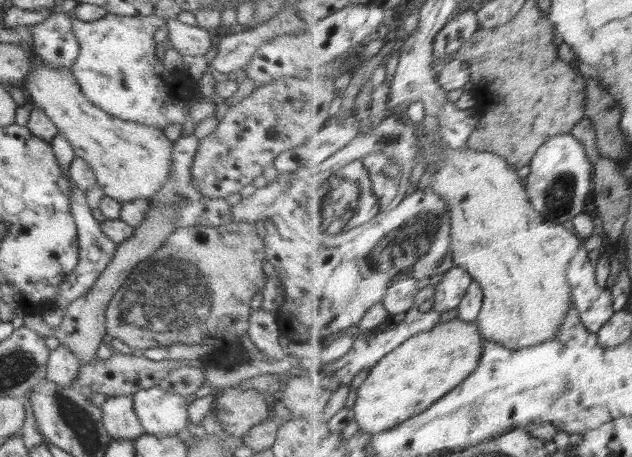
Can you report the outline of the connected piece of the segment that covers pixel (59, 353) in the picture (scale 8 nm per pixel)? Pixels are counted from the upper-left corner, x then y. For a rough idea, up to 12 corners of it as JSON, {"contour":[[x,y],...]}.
{"contour":[[61,344],[51,349],[46,380],[63,388],[74,384],[80,360]]}

